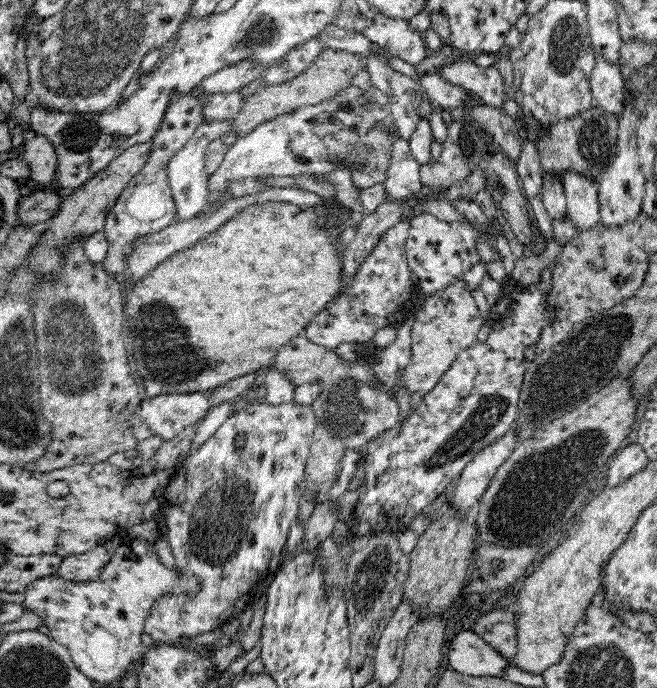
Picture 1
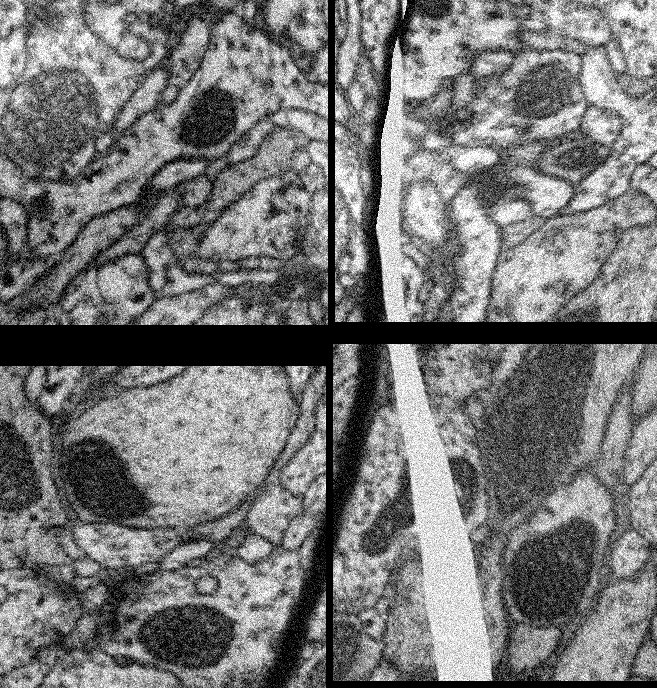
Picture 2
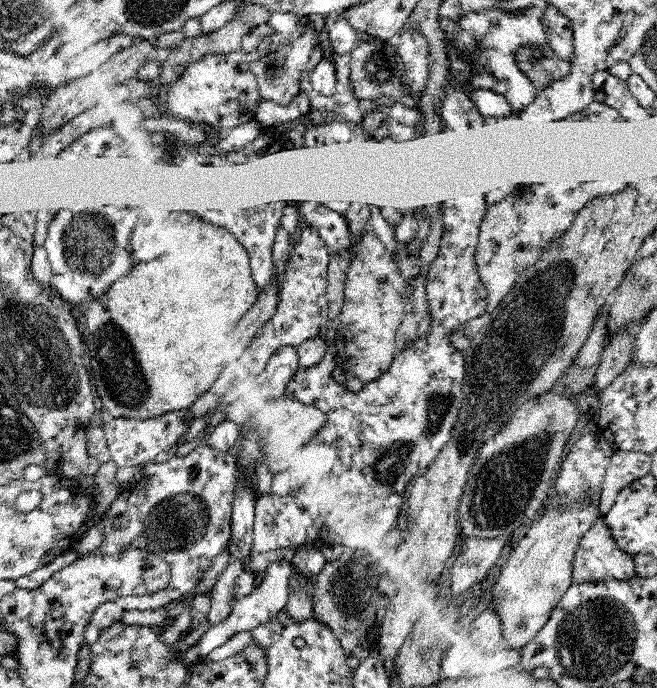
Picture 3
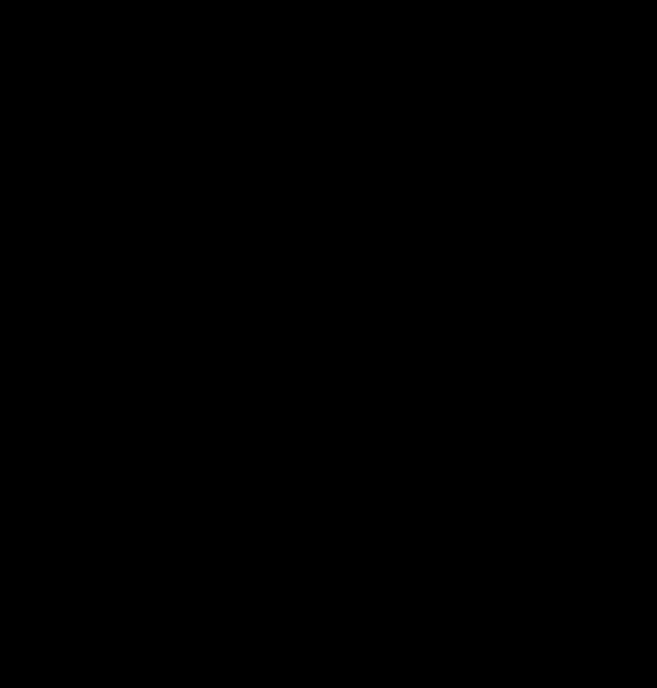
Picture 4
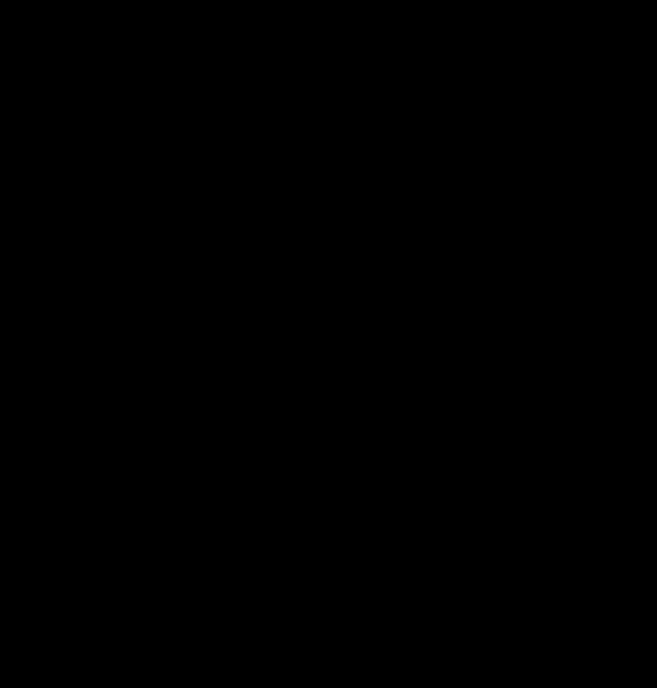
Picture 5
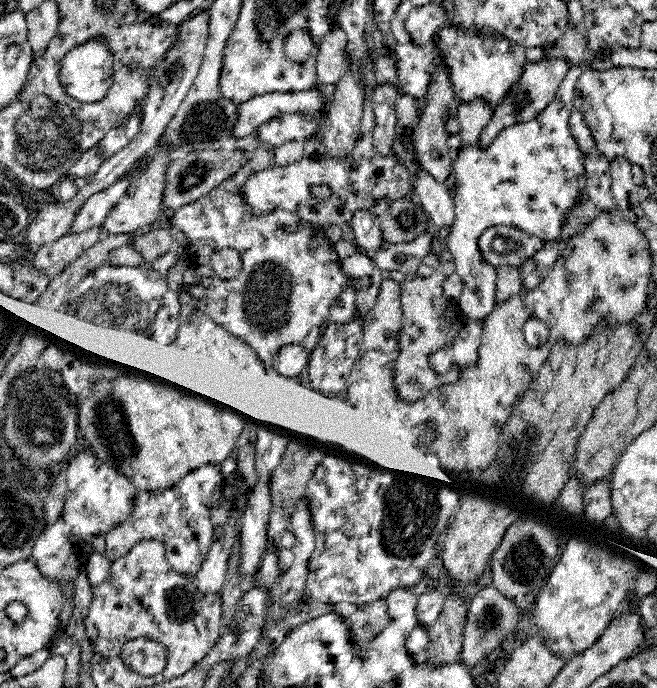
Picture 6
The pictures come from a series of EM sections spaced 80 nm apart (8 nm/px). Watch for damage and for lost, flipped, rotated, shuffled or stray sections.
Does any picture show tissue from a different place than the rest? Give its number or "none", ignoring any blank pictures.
none

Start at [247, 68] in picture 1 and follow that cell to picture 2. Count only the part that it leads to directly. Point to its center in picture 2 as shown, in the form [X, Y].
[181, 170]

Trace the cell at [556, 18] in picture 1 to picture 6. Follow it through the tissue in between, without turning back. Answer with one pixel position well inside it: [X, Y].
[537, 90]

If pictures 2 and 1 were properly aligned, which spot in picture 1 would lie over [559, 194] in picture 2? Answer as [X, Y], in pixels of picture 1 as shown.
[588, 202]

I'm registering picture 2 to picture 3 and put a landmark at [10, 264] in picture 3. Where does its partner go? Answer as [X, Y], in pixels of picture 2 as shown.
[1, 386]

